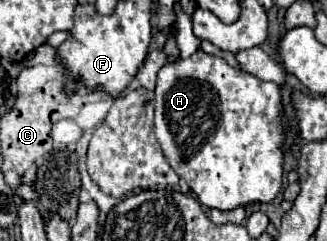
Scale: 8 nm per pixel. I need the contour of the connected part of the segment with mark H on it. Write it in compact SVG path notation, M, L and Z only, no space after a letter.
M201 49L189 59L167 63L157 73L155 87L155 133L173 171L189 185L201 205L231 211L239 205L271 203L283 189L283 157L287 121L283 119L281 91L275 83L261 81L241 69L211 57Z

